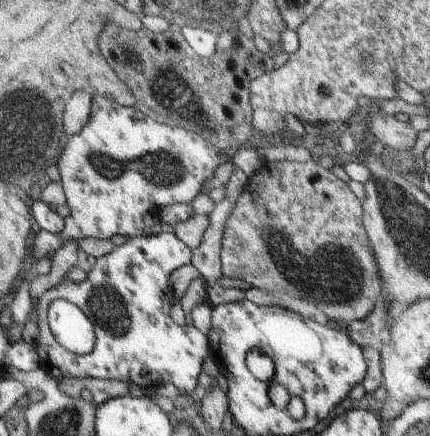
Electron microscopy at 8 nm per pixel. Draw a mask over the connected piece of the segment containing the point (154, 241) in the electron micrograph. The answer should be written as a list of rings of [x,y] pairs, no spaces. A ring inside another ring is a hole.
[[[161,232],[155,236],[126,236],[127,242],[123,246],[116,246],[103,256],[97,257],[95,266],[88,269],[88,275],[83,282],[71,282],[66,277],[58,286],[44,292],[39,297],[39,336],[37,346],[39,358],[43,360],[43,369],[56,377],[67,378],[109,378],[128,382],[134,382],[143,388],[153,389],[159,384],[172,382],[180,392],[191,392],[198,385],[203,360],[209,356],[209,338],[203,336],[197,327],[179,324],[175,320],[175,314],[171,312],[171,304],[180,302],[177,300],[175,290],[171,288],[171,273],[189,265],[192,260],[191,249],[183,240],[177,238],[175,233]],[[53,300],[67,300],[75,304],[85,313],[85,316],[94,324],[95,344],[93,350],[85,355],[73,354],[67,348],[63,348],[51,328],[49,328],[48,314],[49,304]]]

